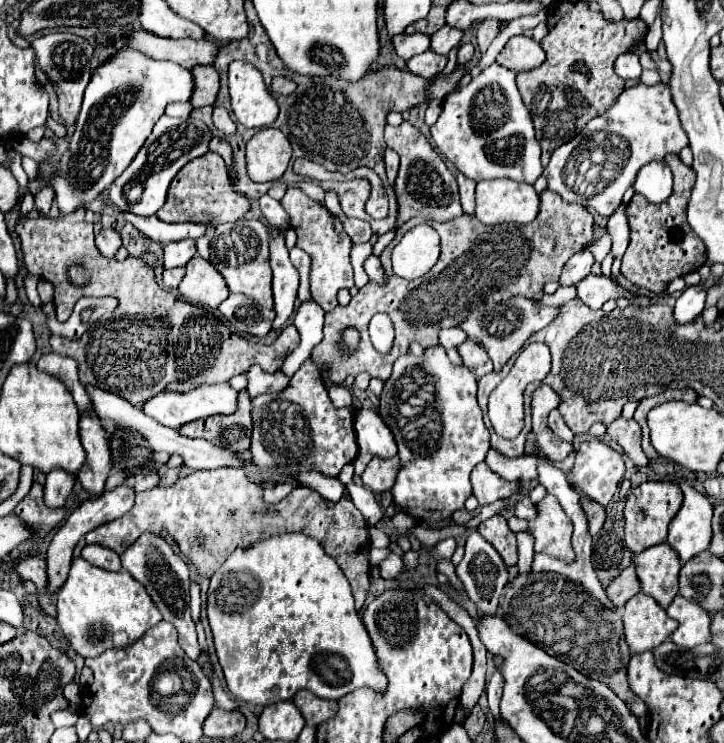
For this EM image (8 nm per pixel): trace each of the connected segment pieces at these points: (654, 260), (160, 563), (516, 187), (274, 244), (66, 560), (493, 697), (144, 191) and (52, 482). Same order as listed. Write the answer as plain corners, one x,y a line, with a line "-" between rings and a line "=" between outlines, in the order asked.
668,155
666,163
674,173
674,193
668,201
652,205
648,199
636,195
628,205
630,221
630,245
622,259
622,275
632,281
636,287
648,289
652,293
664,293
668,283
676,277
692,273
702,267
706,261
706,251
702,239
688,227
686,221
686,203
694,187
696,175
692,167
686,167
676,155
=
142,535
120,557
122,557
122,569
126,569
136,581
140,581
146,587
148,595
152,597
152,601
156,603
156,607
160,609
164,619
176,627
178,641
180,641
180,647
184,649
184,653
192,661
198,661
200,645
196,641
196,629
194,629
194,623
190,619
190,595
188,595
188,587
190,587
188,573
190,571
188,571
186,561
182,557
174,555
172,547
156,535
=
486,179
476,185
476,219
484,225
530,223
536,219
540,197
532,185
512,179
=
284,233
270,237
270,267
272,267
272,291
274,291
274,327
282,327
294,311
298,291
298,271
290,263
288,249
284,245
=
122,485
122,487
116,487
116,489
112,489
112,491
96,497
96,499
84,501
82,505
78,505
78,507
70,513
68,521
66,521
66,523
62,525
62,529
54,535
54,539
52,539
52,543
50,543
50,547
48,547
48,551
46,551
46,567
48,567
48,569
46,569
46,573
48,573
46,595
48,595
48,597
52,597
52,595
62,587
64,579
68,577
68,567
70,567
70,563
72,563
72,551
74,551
76,543
78,543
88,531
92,531
92,529
96,529
96,527
100,527
100,525
104,525
104,523
108,523
108,521
114,521
114,519
122,517
124,513
128,513
128,511
132,509
132,505
134,505
134,491
132,491
132,487
=
496,669
496,673
492,675
492,679
490,679
490,681
488,681
488,685
486,685
488,705
490,705
490,711
492,711
494,719
500,719
498,705
500,705
500,691
502,691
502,683
504,683
504,679
500,679
500,671
=
162,115
156,121
144,147
138,151
136,159
128,165
124,175
120,175
120,179
116,179
116,183
110,185
108,189
110,201
120,211
126,211
126,213
134,213
142,217
156,215
158,209
166,203
170,181
188,161
208,153
210,139
212,139
212,131
200,119
192,119
192,117
172,119
168,115
=
54,467
54,471
46,475
46,485
44,485
46,505
64,507
66,497
72,493
74,483
76,477
72,477
68,471
62,471
62,467

